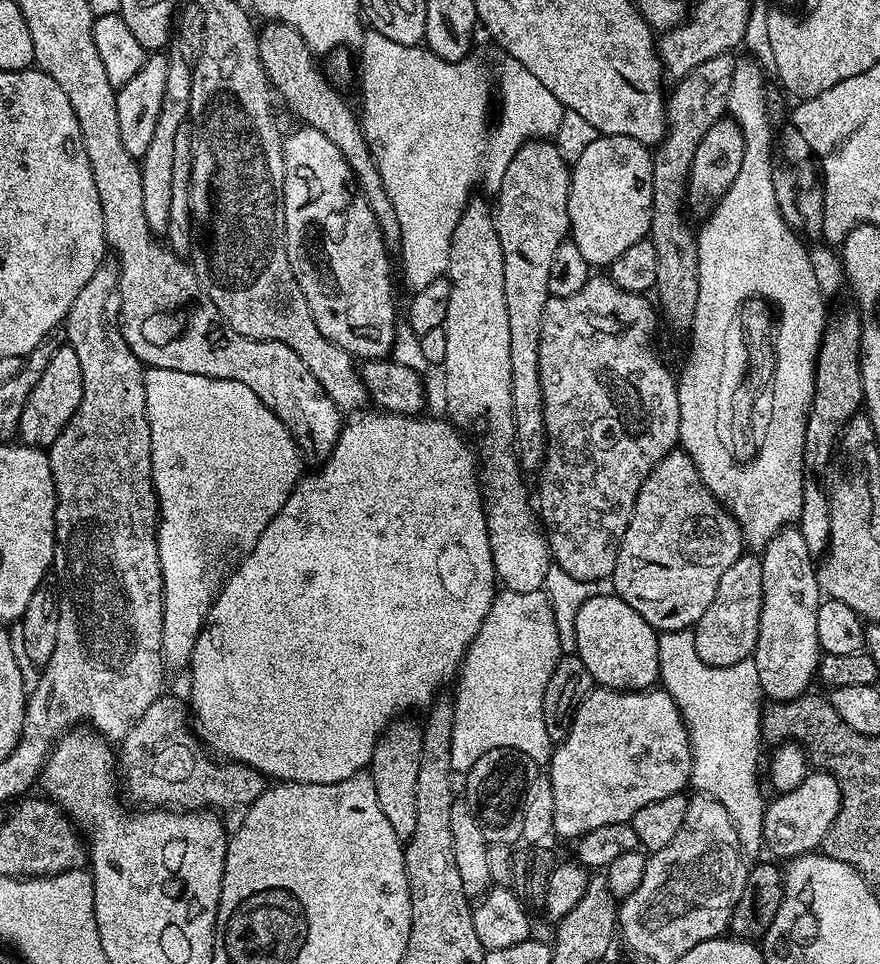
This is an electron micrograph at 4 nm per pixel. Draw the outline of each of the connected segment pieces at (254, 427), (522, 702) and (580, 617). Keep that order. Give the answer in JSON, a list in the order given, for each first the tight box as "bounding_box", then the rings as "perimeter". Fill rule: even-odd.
[{"bounding_box":[144,368,296,658],"perimeter":[[[144,368],[144,405],[148,411],[150,426],[150,450],[152,451],[152,484],[156,487],[156,503],[158,505],[158,523],[156,526],[156,550],[160,559],[160,582],[164,593],[164,617],[162,618],[162,650],[166,658],[178,658],[191,649],[198,634],[204,628],[204,619],[212,608],[212,587],[216,580],[224,576],[224,568],[228,568],[232,556],[241,557],[240,552],[256,540],[256,532],[264,528],[264,520],[268,515],[280,510],[280,500],[284,500],[284,492],[292,488],[292,480],[296,480],[296,448],[292,445],[295,437],[291,428],[280,420],[274,410],[264,404],[250,386],[242,386],[242,382],[234,382],[226,378],[206,378],[202,374],[182,374],[182,370],[162,370],[161,368]]]},{"bounding_box":[448,591,561,774],"perimeter":[[[497,591],[484,625],[464,656],[462,673],[458,678],[460,705],[455,705],[452,714],[452,741],[448,748],[448,764],[453,773],[466,774],[474,766],[474,762],[482,758],[482,754],[503,748],[529,756],[537,765],[547,765],[550,759],[550,741],[542,698],[546,694],[546,682],[550,682],[550,674],[554,674],[554,666],[561,655],[554,614],[544,592]]]},{"bounding_box":[574,594,660,690],"perimeter":[[[615,594],[590,596],[574,618],[575,655],[586,662],[597,685],[617,690],[648,690],[660,679],[657,632],[623,598]]]}]

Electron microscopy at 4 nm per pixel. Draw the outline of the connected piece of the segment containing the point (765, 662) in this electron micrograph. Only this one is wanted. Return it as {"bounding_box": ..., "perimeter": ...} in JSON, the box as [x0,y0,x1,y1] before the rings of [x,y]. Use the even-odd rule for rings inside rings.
{"bounding_box":[754,526,822,702],"perimeter":[[[785,526],[775,532],[771,541],[764,545],[760,556],[762,566],[762,610],[760,611],[760,630],[754,659],[758,666],[760,691],[772,702],[796,700],[809,691],[808,683],[814,680],[820,665],[820,643],[818,642],[818,606],[822,593],[816,577],[817,565],[814,554],[806,546],[799,527]]]}

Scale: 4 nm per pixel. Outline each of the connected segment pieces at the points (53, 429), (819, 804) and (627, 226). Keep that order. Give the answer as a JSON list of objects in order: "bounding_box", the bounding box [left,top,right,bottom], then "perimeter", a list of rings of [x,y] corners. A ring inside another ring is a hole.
[{"bounding_box":[18,343,82,449],"perimeter":[[[65,343],[58,350],[54,350],[54,358],[42,370],[42,378],[30,390],[30,398],[26,398],[26,406],[22,409],[22,418],[18,422],[19,443],[30,448],[51,449],[52,444],[66,430],[70,418],[78,410],[82,402],[82,366],[78,363],[78,350]]]},{"bounding_box":[763,772,842,856],"perimeter":[[[812,772],[805,775],[802,783],[789,787],[776,801],[764,809],[763,847],[776,856],[807,856],[821,847],[840,809],[842,784],[828,772]]]},{"bounding_box":[568,136,654,266],"perimeter":[[[601,136],[582,151],[570,168],[568,185],[568,226],[570,240],[582,250],[582,258],[590,266],[610,266],[630,246],[645,239],[652,230],[652,199],[654,198],[654,170],[649,145],[629,136]]]}]

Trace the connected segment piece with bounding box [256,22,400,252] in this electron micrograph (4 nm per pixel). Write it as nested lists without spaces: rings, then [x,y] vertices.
[[[268,22],[264,25],[266,25],[264,29],[259,29],[256,46],[264,73],[268,75],[269,85],[274,89],[275,95],[277,92],[288,103],[289,110],[300,119],[297,121],[307,127],[318,129],[342,150],[343,157],[346,158],[374,212],[385,246],[390,252],[395,251],[400,243],[400,226],[394,208],[390,204],[389,195],[382,186],[376,159],[365,140],[363,125],[357,113],[355,111],[352,113],[348,109],[347,102],[343,100],[345,97],[339,91],[323,86],[327,80],[318,66],[316,69],[317,57],[307,48],[298,30],[281,22]]]

